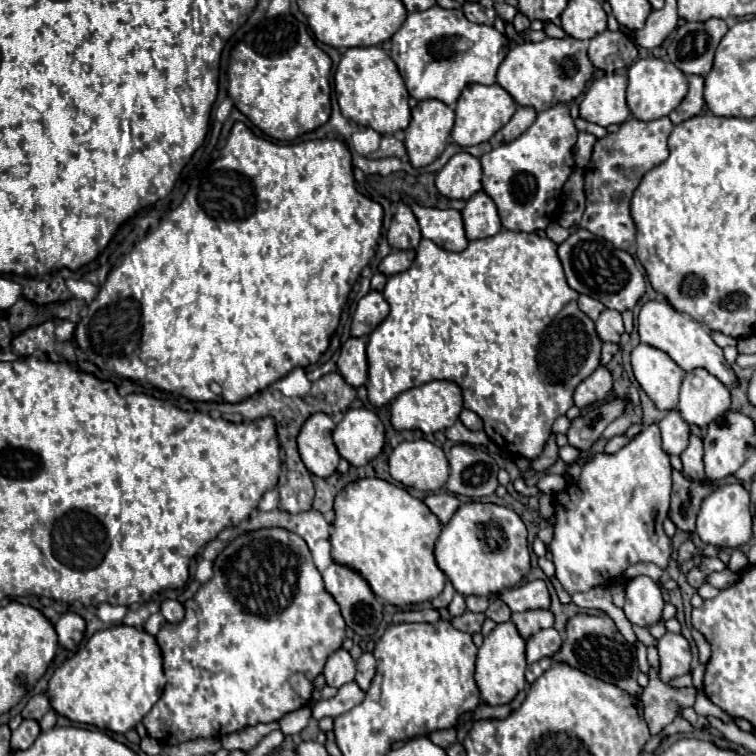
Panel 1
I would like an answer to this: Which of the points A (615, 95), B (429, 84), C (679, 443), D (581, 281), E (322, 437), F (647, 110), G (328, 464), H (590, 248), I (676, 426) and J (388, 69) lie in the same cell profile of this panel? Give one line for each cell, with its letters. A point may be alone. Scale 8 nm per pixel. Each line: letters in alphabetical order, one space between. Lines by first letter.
A
B
C I
D H
E G
F
J

